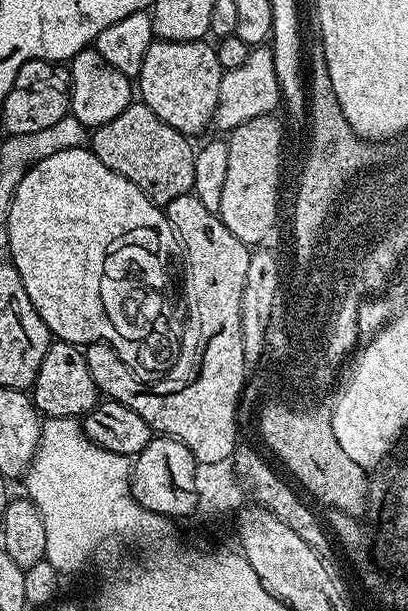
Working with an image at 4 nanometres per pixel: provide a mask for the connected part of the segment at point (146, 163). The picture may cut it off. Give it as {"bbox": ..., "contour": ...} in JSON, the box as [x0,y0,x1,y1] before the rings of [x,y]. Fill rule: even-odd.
{"bbox":[90,101,196,205],"contour":[[[133,101],[114,121],[103,123],[91,132],[90,150],[106,165],[114,169],[126,181],[138,185],[150,201],[167,205],[174,197],[182,197],[192,191],[194,185],[194,157],[196,156],[189,136],[166,125],[143,101]]]}

